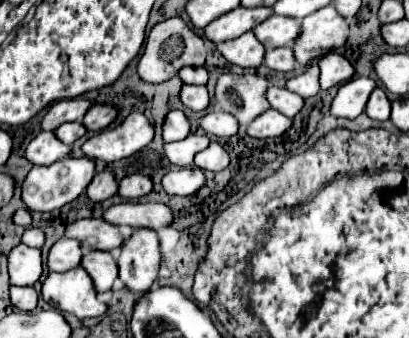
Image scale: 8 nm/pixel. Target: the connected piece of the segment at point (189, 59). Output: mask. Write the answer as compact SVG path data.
M168 18L164 22L158 22L150 30L150 34L146 38L144 54L138 62L138 74L140 74L140 78L144 78L144 82L160 84L172 76L176 76L182 66L204 66L204 62L206 62L206 46L204 46L202 38L198 34L194 34L182 18Z

